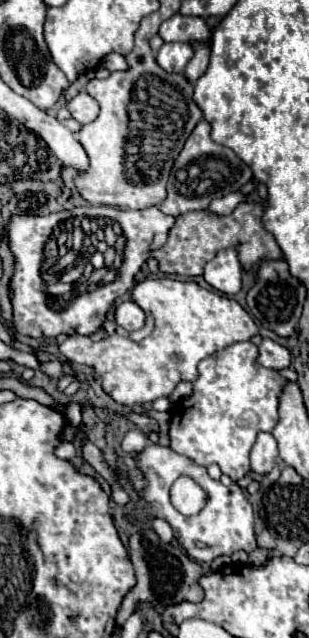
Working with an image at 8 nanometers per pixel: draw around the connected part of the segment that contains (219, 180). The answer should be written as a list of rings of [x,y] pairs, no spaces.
[[[202,119],[196,125],[196,129],[190,133],[184,149],[180,151],[178,159],[174,161],[174,167],[172,167],[170,179],[168,179],[168,197],[164,199],[160,209],[166,215],[174,215],[174,217],[188,213],[188,211],[208,209],[210,201],[240,189],[250,179],[252,179],[250,167],[232,149],[226,149],[224,145],[218,145],[216,141],[212,141],[210,125],[208,125],[208,121]]]

